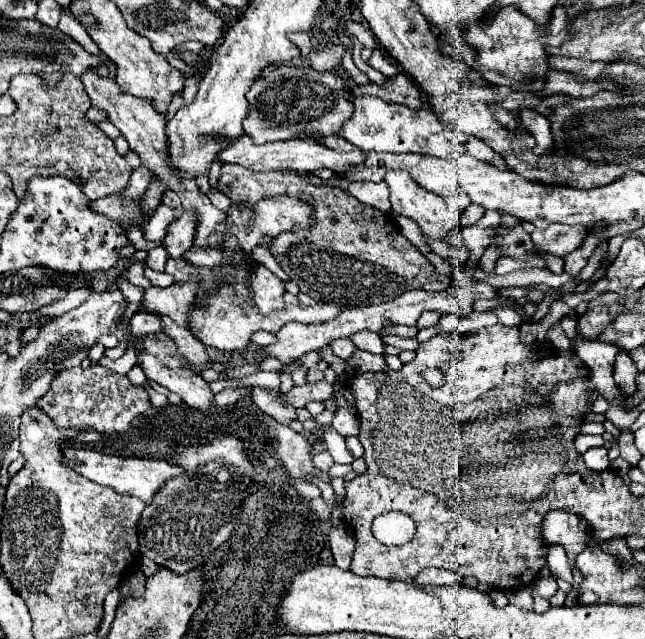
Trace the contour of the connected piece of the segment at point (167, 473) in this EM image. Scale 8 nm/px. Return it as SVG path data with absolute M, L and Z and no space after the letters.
M61 448L63 458L67 460L77 460L79 464L73 468L77 474L89 478L95 484L101 486L109 486L119 494L127 494L127 496L137 496L143 502L151 502L153 494L165 484L167 478L173 476L181 476L181 470L177 470L175 466L169 466L169 462L165 460L147 460L147 458L123 458L123 456L109 456L109 454L101 454L95 450L75 450L75 448Z

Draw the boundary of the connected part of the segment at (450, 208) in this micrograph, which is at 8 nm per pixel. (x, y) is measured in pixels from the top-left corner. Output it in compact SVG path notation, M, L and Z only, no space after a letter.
M393 170L389 174L385 174L385 182L391 190L391 206L393 206L393 214L401 214L407 216L411 220L415 220L423 232L423 236L433 238L433 240L447 240L447 236L453 230L461 228L461 216L467 210L471 201L466 195L462 198L437 196L437 194L429 194L427 190L421 190L411 178L409 174L401 174L399 170Z

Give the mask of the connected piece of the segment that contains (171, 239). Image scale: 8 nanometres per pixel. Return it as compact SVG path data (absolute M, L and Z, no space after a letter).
M185 210L181 218L177 218L173 226L169 226L163 246L169 250L171 258L181 258L193 246L193 238L197 234L195 228L197 228L195 210Z

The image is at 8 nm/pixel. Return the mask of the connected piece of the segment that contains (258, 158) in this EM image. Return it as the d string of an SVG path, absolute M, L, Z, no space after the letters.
M243 134L241 138L227 142L225 148L219 150L217 160L223 164L239 164L251 172L279 172L279 170L297 170L297 172L311 172L317 168L331 168L333 172L341 172L349 166L361 164L365 158L365 152L353 150L353 152L337 152L323 148L321 144L313 140L285 140L285 142L271 142L271 144L253 144L253 140Z

